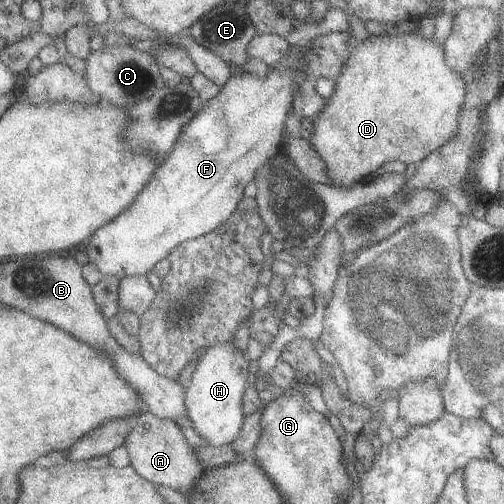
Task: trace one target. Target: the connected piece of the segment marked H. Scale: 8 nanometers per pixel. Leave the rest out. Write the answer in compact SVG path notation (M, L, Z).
M232 341L203 349L195 363L193 374L185 386L183 404L192 427L207 445L230 445L240 433L244 421L242 394L248 384L248 363Z

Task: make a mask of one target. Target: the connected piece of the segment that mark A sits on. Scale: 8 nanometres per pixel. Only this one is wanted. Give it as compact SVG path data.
M149 411L138 415L136 426L129 431L122 446L128 452L131 468L155 486L161 484L181 494L191 495L194 494L194 486L198 485L198 478L205 472L174 420L159 418Z

